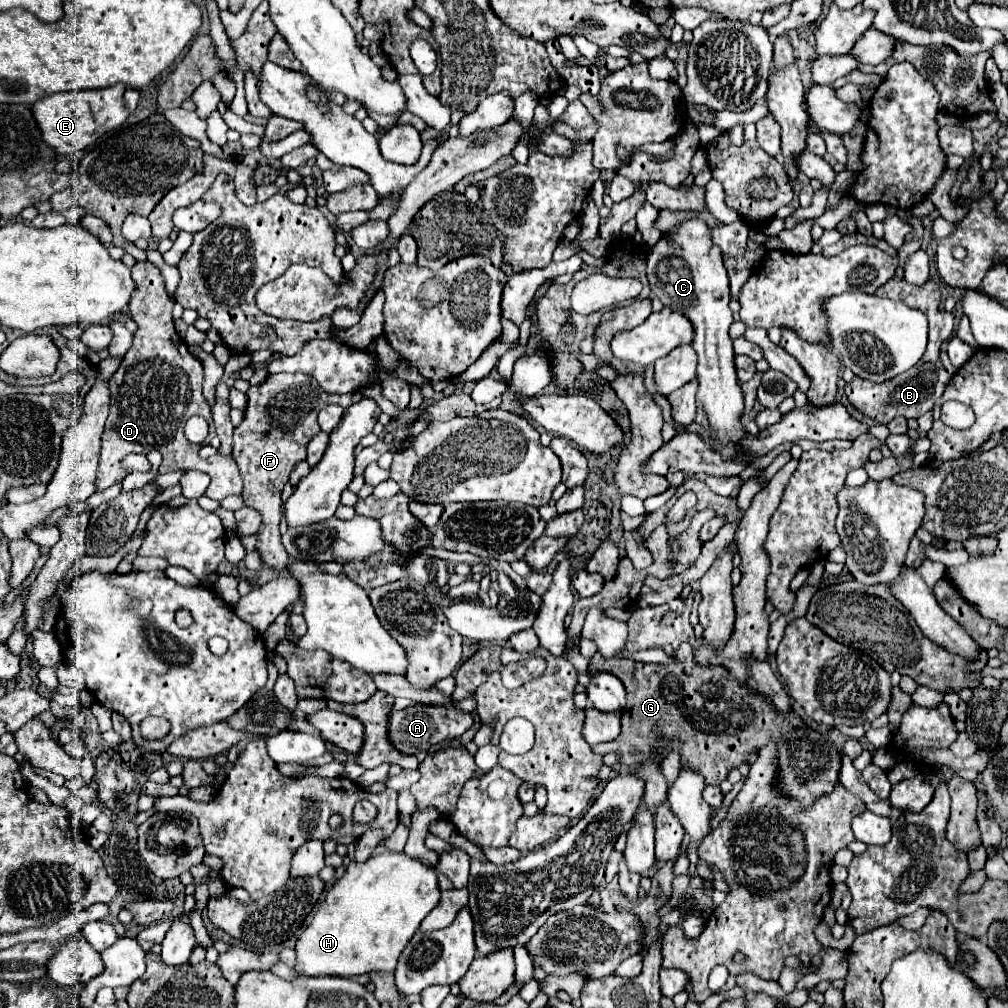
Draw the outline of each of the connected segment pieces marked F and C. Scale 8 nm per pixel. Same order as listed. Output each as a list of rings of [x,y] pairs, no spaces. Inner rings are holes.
[[[272,374],[264,384],[250,386],[246,392],[248,404],[240,426],[234,429],[234,460],[240,468],[244,480],[242,498],[248,506],[262,514],[262,526],[258,530],[256,548],[260,550],[264,562],[276,570],[284,568],[290,560],[288,552],[282,548],[278,524],[282,520],[282,488],[296,462],[306,458],[306,446],[320,432],[316,416],[328,404],[340,404],[348,408],[362,398],[360,392],[352,394],[328,394],[306,374]]]
[[[686,220],[680,228],[668,232],[658,244],[648,252],[648,280],[652,294],[662,300],[666,308],[682,312],[694,324],[692,348],[698,354],[698,392],[696,400],[708,416],[710,428],[716,434],[716,452],[726,460],[744,460],[752,466],[758,458],[752,456],[740,440],[748,436],[742,422],[744,414],[744,392],[736,376],[734,348],[728,328],[732,324],[730,310],[730,284],[728,274],[722,264],[722,252],[714,248],[710,228],[700,220]]]

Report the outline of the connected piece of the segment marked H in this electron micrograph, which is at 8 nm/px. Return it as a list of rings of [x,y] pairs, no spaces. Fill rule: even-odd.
[[[406,852],[374,854],[366,862],[350,862],[346,874],[328,890],[312,922],[296,942],[296,972],[300,976],[360,976],[372,970],[394,972],[400,952],[406,948],[420,922],[438,906],[442,896],[434,866],[422,864]]]

